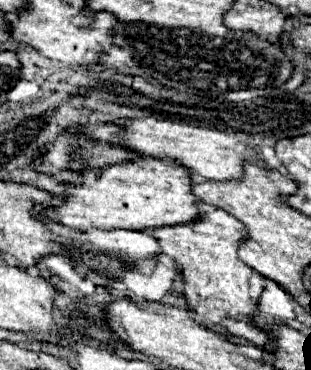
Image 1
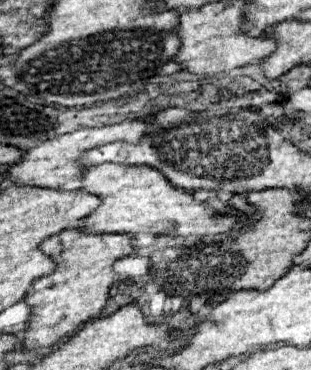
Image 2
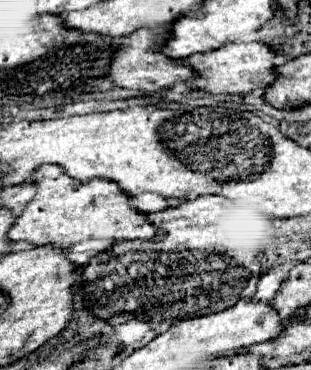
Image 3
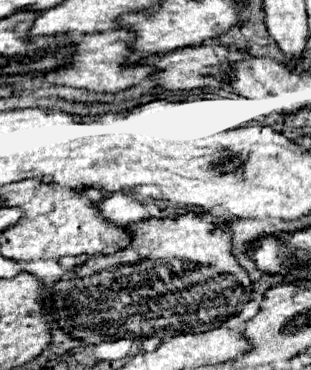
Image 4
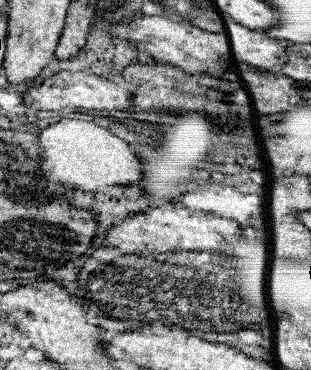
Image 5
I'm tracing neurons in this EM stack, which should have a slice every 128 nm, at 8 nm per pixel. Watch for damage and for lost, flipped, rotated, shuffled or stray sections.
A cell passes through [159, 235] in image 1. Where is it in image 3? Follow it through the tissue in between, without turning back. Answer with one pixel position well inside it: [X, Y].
[38, 282]

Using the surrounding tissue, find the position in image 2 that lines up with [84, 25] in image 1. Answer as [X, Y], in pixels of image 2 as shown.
[226, 25]

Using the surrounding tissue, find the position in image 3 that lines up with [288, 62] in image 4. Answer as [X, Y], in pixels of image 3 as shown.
[289, 69]

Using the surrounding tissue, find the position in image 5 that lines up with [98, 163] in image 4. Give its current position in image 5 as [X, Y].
[225, 155]

